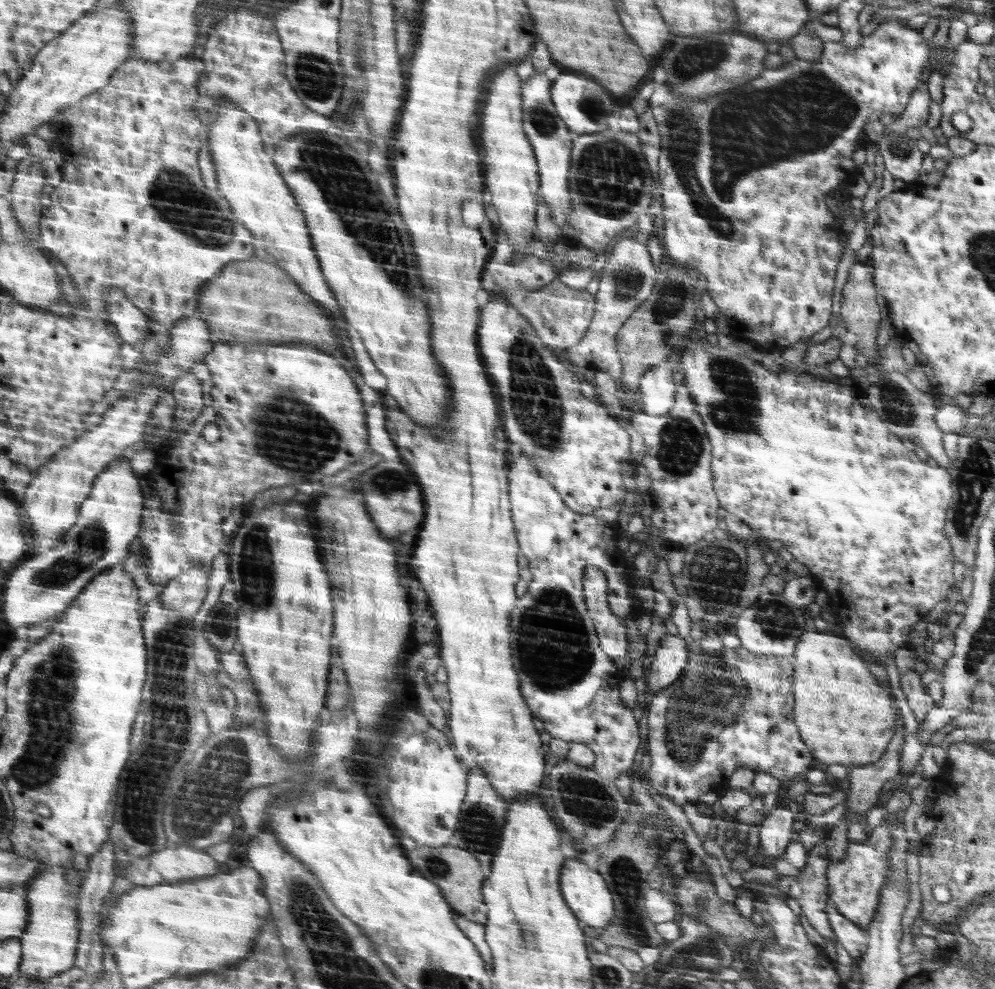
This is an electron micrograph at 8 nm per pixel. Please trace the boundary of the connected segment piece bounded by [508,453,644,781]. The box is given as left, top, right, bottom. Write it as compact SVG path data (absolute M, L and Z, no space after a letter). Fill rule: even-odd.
M511 453L508 476L512 476L512 512L516 512L516 528L520 528L520 552L528 559L528 568L534 576L534 580L528 583L528 592L518 598L516 609L510 616L511 658L513 668L518 668L520 692L528 708L541 719L545 731L552 738L585 744L595 754L595 764L591 769L602 778L620 780L624 772L637 768L636 756L640 756L640 748L644 748L644 736L640 736L640 720L636 720L636 712L622 703L618 686L608 686L612 675L617 675L617 668L615 660L600 648L592 618L585 606L582 580L586 566L594 566L604 572L609 591L608 605L622 624L628 615L639 618L643 614L639 598L632 600L632 592L628 592L629 572L634 567L628 563L627 555L619 550L622 532L620 512L624 512L624 505L628 505L629 501L598 507L588 514L574 512L564 504L559 491L536 472L534 464L524 454L516 458ZM602 692L614 692L616 702L592 702L596 696L602 698Z

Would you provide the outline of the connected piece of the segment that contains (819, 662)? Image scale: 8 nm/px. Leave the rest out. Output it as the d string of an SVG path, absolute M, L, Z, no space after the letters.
M832 631L806 632L799 639L800 648L795 648L796 664L796 712L792 721L800 724L799 736L804 736L804 744L816 752L816 758L826 764L844 764L844 766L864 766L876 762L886 744L890 742L896 726L894 708L884 688L878 686L878 680L862 662L860 654L851 641Z

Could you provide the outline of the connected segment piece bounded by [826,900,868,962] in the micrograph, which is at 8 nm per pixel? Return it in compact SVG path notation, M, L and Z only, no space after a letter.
M829 900L826 901L826 912L830 926L834 931L834 935L836 935L836 940L858 962L860 957L867 951L867 928L860 928L854 922L850 922L848 918L844 918Z

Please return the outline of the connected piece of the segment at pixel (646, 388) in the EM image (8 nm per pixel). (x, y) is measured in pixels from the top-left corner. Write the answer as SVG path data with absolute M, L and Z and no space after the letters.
M658 364L650 372L646 372L638 384L641 391L644 412L650 416L668 414L674 402L674 368L670 364Z

